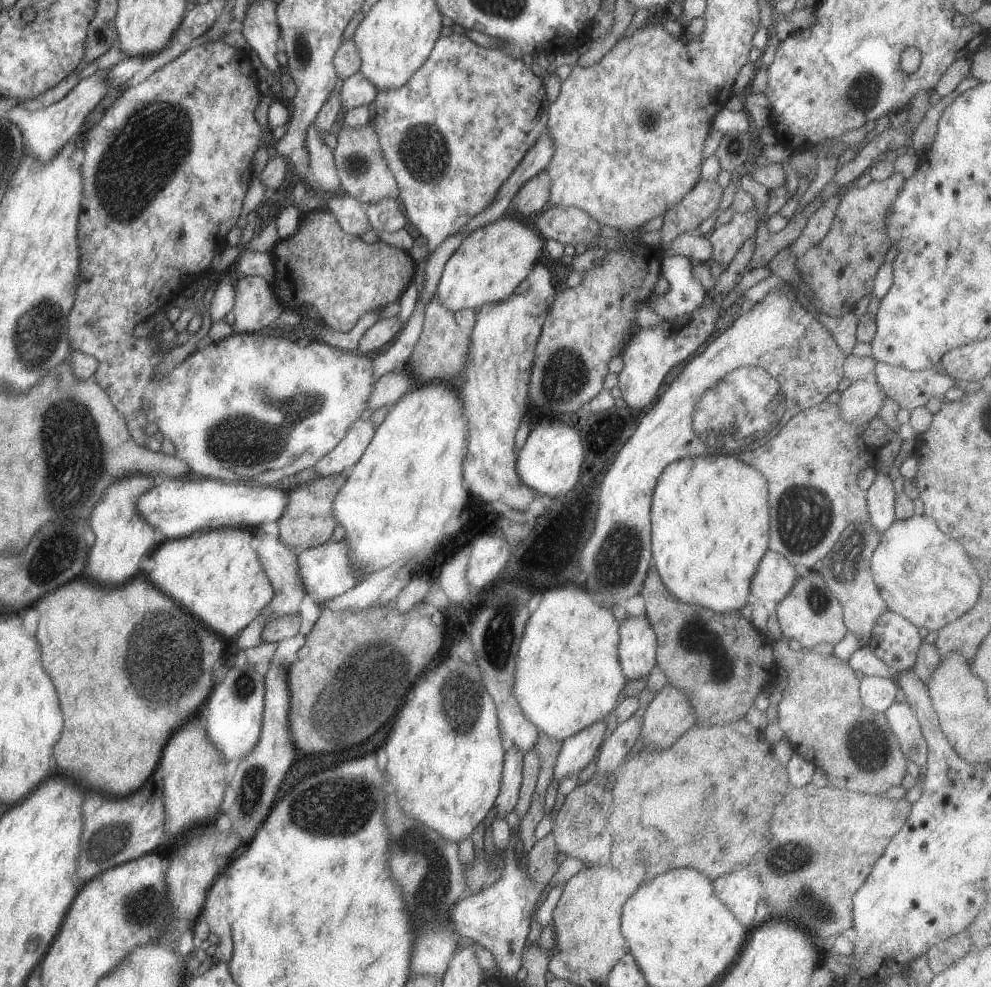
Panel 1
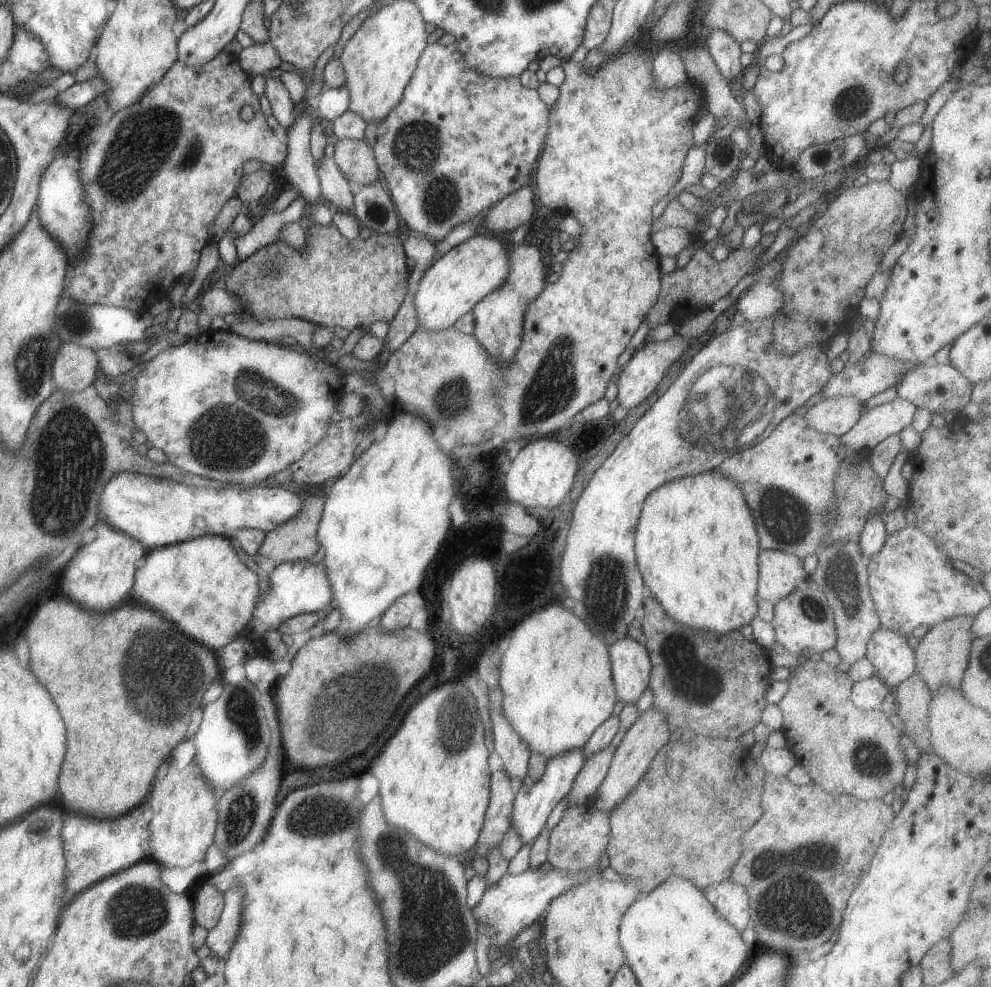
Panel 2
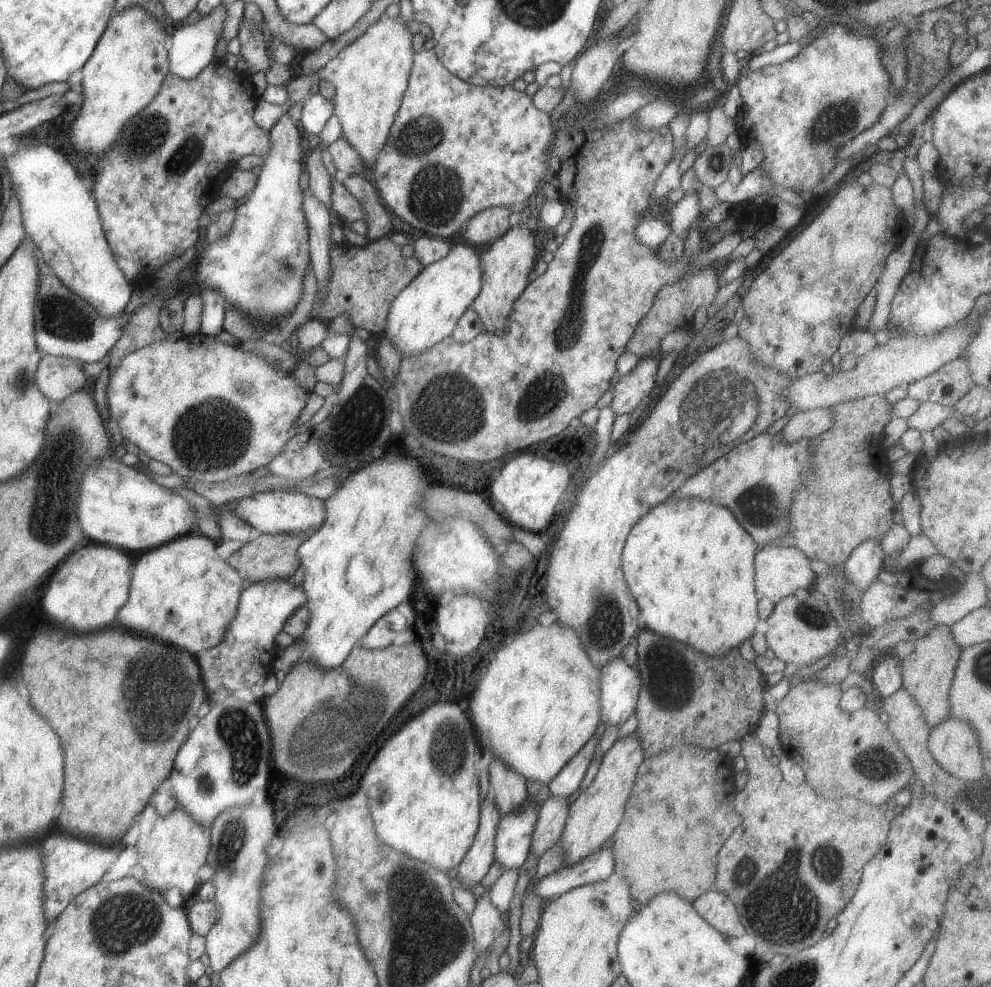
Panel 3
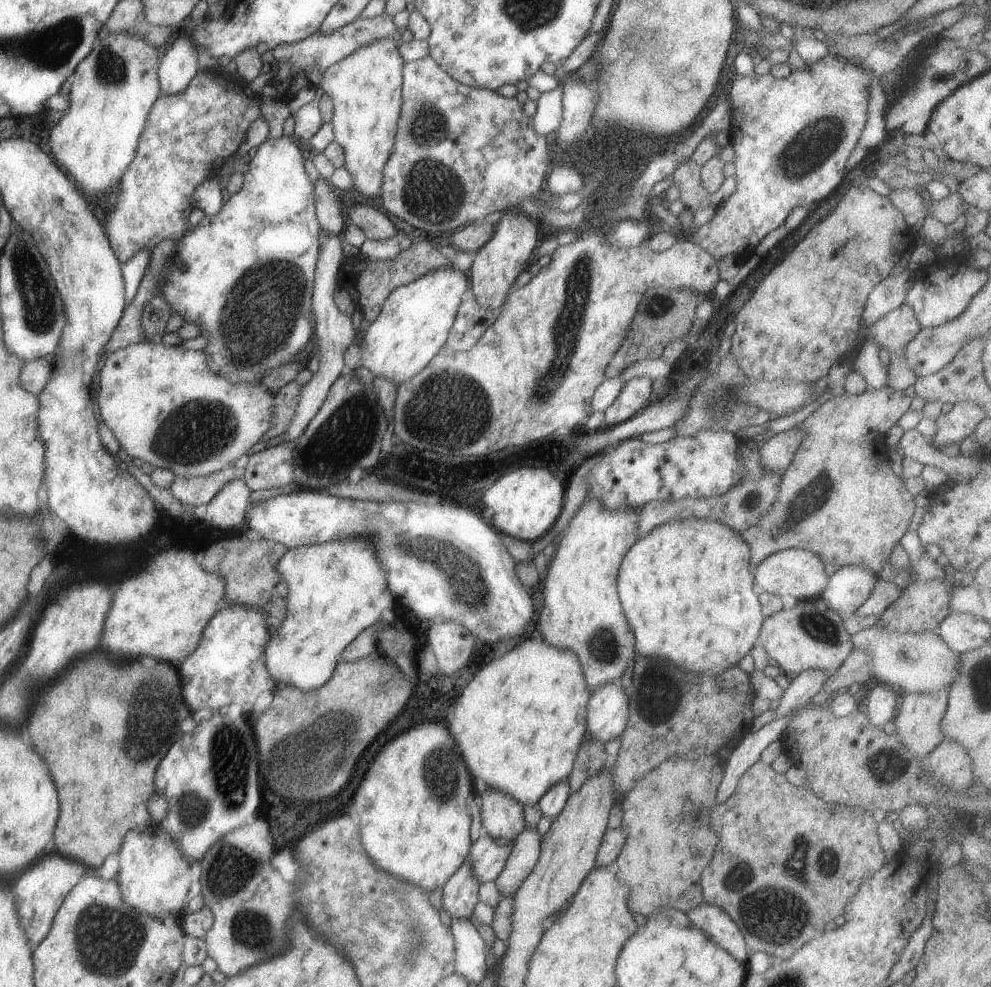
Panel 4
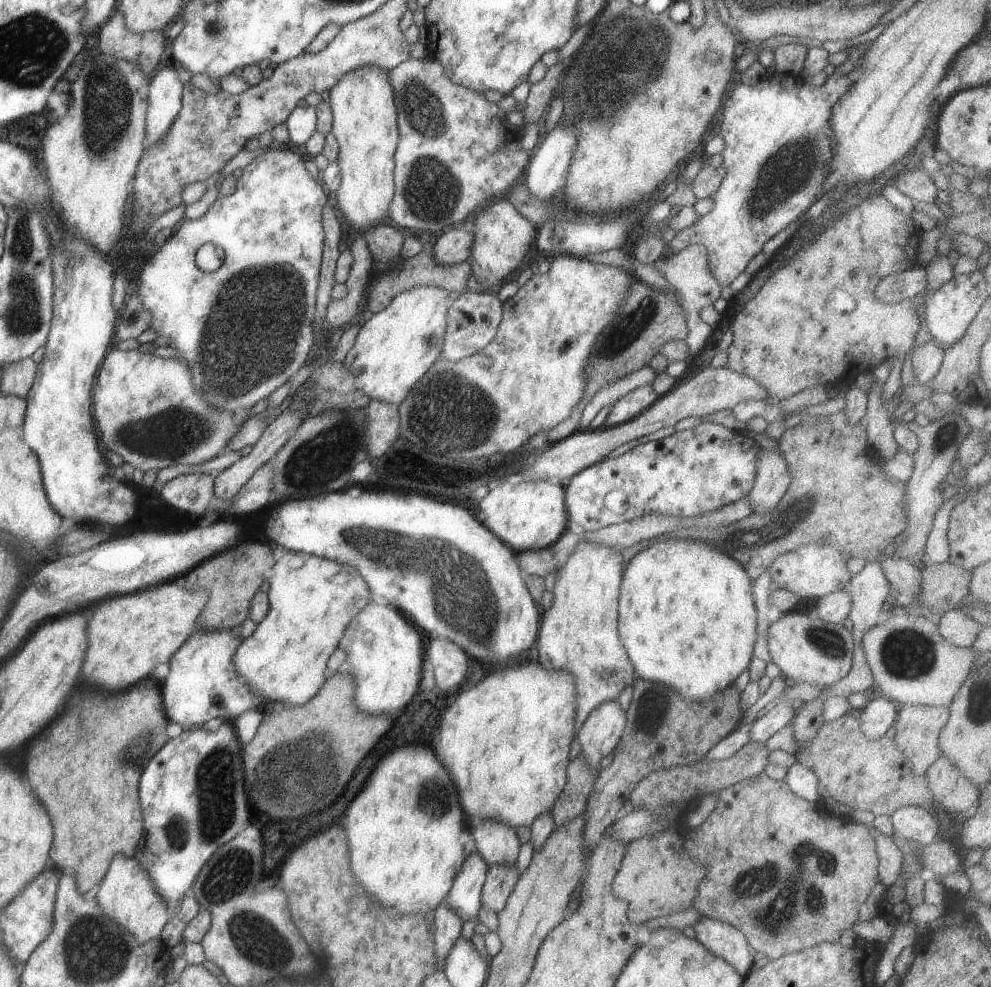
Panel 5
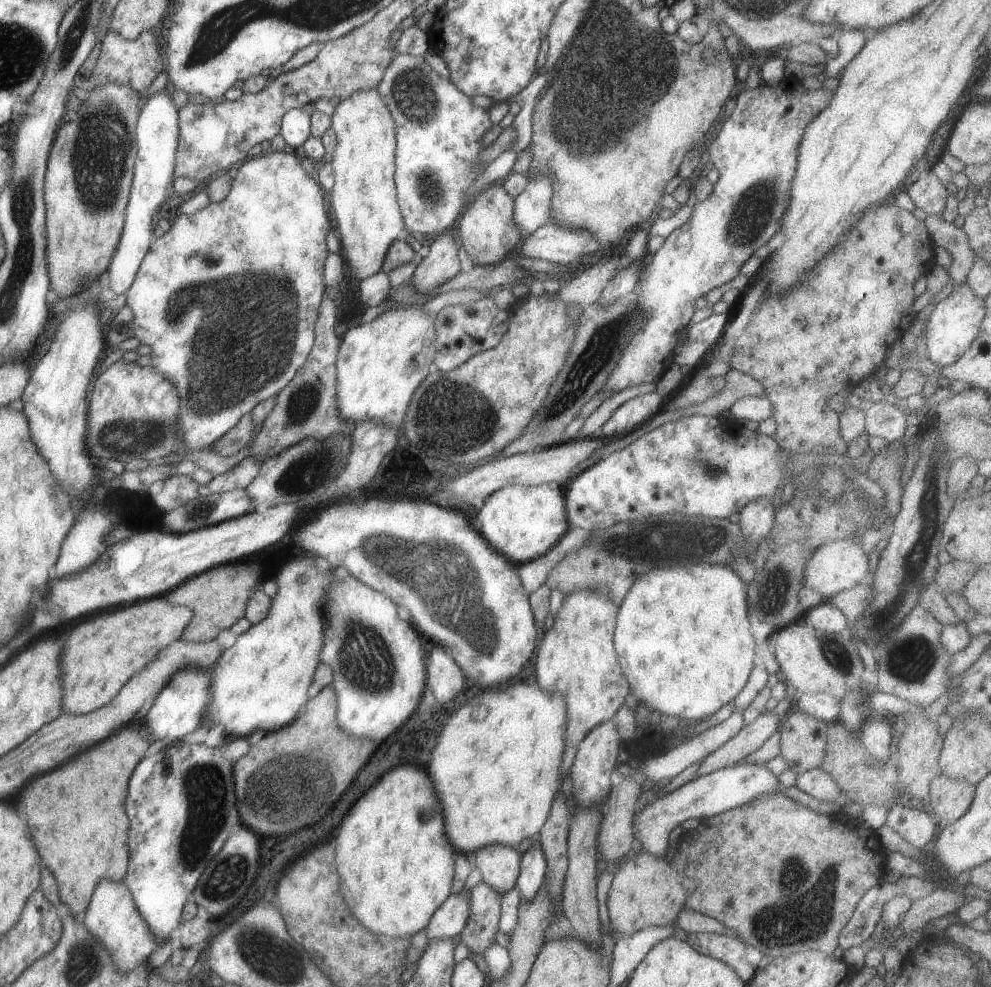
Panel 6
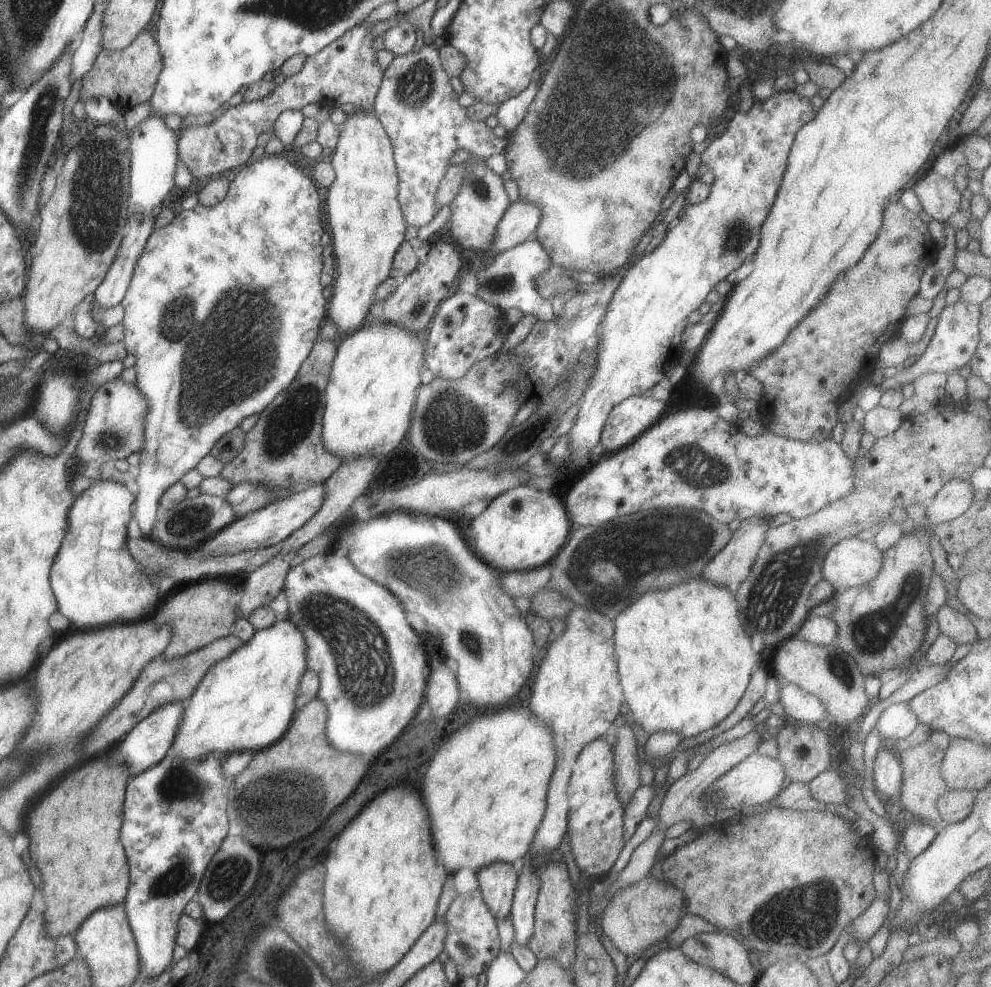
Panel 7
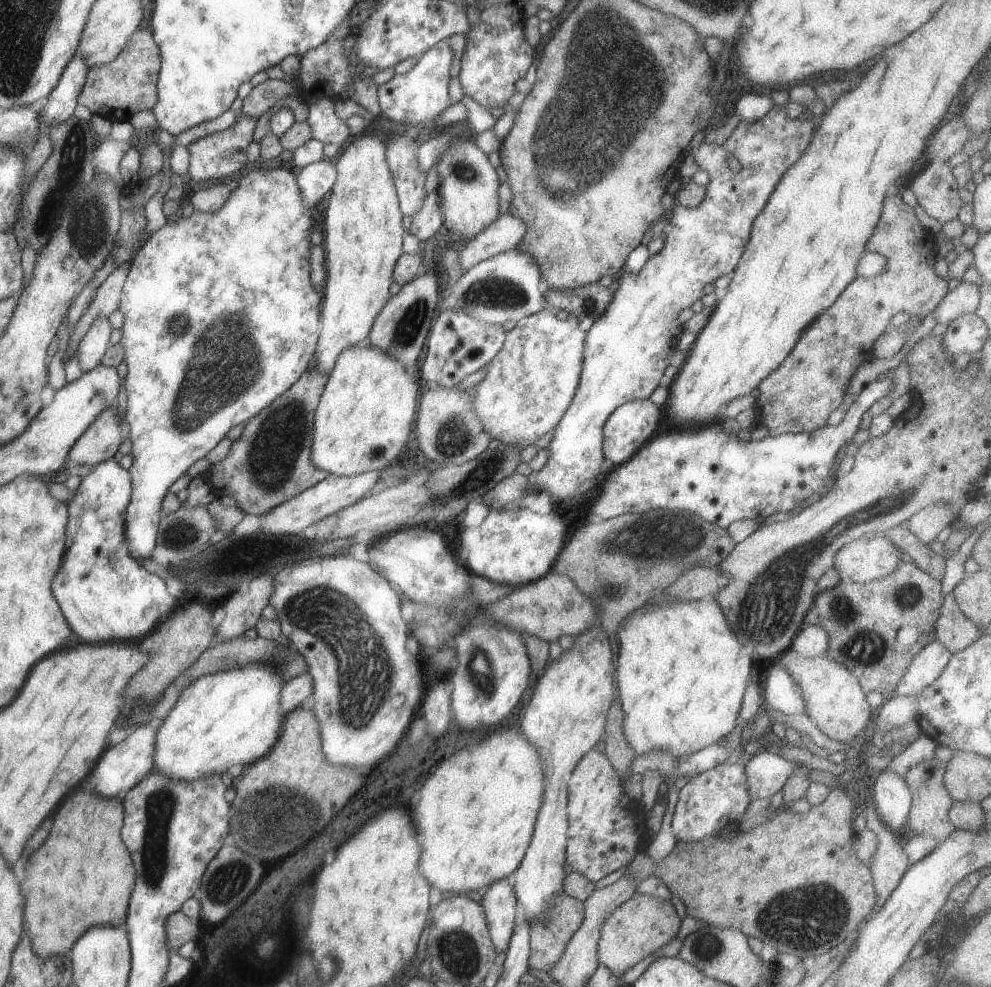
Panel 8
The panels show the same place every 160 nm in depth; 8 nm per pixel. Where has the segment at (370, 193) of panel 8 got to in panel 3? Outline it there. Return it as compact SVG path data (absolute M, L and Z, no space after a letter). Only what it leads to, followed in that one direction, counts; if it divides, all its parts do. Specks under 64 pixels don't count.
M400 16L382 17L319 71L320 78L318 80L320 82L328 81L334 86L334 115L340 120L342 137L350 142L354 152L358 152L367 175L372 172L378 154L382 152L382 148L385 148L386 142L388 142L390 128L396 120L408 87L410 72L414 65L412 38L414 36Z

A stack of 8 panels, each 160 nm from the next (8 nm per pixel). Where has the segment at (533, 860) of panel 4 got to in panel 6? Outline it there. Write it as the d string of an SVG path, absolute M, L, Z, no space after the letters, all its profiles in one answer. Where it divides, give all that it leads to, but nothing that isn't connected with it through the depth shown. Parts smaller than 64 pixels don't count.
M480 881L476 886L470 888L469 893L471 898L470 916L468 924L460 935L461 940L470 950L471 957L472 952L483 953L495 941L494 936L499 930L498 920L500 920L500 908L502 908L500 905L502 895L483 881Z

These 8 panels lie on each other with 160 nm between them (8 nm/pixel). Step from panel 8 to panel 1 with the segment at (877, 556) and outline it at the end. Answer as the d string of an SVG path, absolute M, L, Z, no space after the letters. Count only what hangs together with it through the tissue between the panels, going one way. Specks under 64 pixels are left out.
M768 550L752 577L750 594L760 600L779 603L790 592L797 577L796 571L784 556Z

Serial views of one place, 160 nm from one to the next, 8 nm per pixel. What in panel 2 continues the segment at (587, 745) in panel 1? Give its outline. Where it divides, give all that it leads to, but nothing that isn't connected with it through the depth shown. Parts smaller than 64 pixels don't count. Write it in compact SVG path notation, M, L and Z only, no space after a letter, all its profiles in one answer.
M575 748L561 755L552 757L546 765L545 772L538 782L531 781L527 776L526 780L516 786L513 811L511 814L512 824L522 838L522 843L532 843L545 827L546 820L552 809L566 797L574 786L575 778L581 773L587 756L583 748Z

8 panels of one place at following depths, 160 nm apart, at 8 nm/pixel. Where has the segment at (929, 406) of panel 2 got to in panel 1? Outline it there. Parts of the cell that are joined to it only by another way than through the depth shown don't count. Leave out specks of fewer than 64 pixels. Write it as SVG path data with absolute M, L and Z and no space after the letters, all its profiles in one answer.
M878 361L875 366L876 381L880 385L883 394L897 402L902 409L913 411L918 407L924 407L925 404L934 397L943 399L944 393L954 387L954 379L946 373L942 374L932 369L920 369L911 371L904 367L897 367Z

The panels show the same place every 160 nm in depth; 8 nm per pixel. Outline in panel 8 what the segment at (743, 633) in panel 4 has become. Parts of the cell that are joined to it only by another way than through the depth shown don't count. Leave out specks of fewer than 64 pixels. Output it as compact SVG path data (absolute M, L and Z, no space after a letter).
M715 598L695 601L664 599L630 613L615 640L616 686L624 711L625 737L637 756L652 749L668 749L677 759L694 754L727 737L737 726L744 690L750 682L750 652L732 634Z

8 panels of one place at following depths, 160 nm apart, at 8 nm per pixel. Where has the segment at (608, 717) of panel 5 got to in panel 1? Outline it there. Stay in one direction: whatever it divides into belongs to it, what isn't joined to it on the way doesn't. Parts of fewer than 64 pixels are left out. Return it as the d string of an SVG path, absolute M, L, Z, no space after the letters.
M629 615L619 624L618 656L628 680L650 673L656 666L657 636L645 615Z

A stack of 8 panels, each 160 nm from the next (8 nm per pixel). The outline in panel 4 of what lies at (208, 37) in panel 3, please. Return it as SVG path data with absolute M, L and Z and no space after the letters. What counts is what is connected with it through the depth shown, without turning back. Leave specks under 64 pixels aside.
M177 32L170 48L167 48L161 58L160 80L163 95L173 95L182 92L190 81L198 74L198 49L190 35Z

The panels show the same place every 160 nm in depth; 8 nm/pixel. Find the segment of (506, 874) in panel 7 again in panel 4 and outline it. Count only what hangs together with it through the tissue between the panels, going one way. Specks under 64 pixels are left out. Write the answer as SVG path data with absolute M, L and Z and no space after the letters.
M486 787L480 796L479 807L487 834L498 842L514 844L526 827L523 806L507 792L494 787Z

